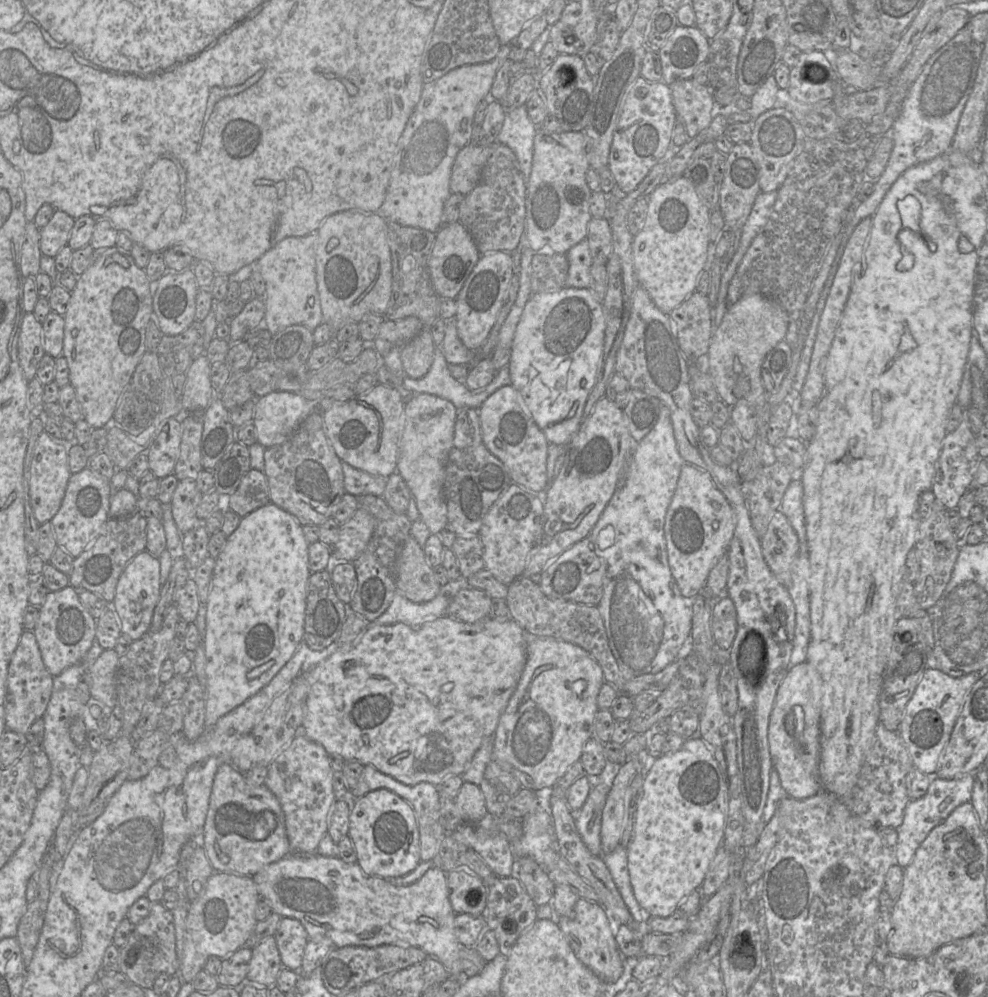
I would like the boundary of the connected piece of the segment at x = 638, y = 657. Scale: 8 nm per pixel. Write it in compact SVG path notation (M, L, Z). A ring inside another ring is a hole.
M661 403L656 424L650 430L650 432L634 446L630 470L627 474L624 485L616 489L609 503L606 505L605 509L600 515L598 521L587 536L590 542L594 544L594 550L596 554L606 561L606 574L604 576L603 595L597 604L597 607L605 625L610 649L618 664L620 672L626 681L632 680L645 674L655 674L665 669L670 663L675 661L684 643L688 640L689 637L691 637L693 612L690 607L686 606L684 602L685 597L682 596L680 589L671 573L668 563L668 553L665 538L666 513L672 501L680 476L680 471L684 463L685 462L677 449L677 443L674 437L674 431L671 422L670 409L666 404Z

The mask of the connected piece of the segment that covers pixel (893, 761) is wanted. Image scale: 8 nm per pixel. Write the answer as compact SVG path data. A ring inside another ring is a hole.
M879 723L875 740L868 751L855 785L840 800L864 822L876 827L899 827L904 819L904 811L911 800L908 796L906 777L914 767L898 731L888 730Z

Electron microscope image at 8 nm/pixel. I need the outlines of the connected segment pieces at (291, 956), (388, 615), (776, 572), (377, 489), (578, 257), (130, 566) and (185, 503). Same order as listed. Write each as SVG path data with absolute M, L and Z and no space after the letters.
M282 917L274 935L282 966L299 971L302 965L308 934L297 919Z
M465 578L450 580L441 586L438 595L426 603L414 603L400 591L396 591L388 609L370 625L393 625L403 623L411 627L419 627L446 615L452 598L463 588L470 587Z
M780 510L771 517L767 531L761 537L761 547L773 575L786 588L790 586L792 564L800 547L795 530Z
M342 461L341 466L344 473L344 488L347 493L355 496L374 495L383 497L387 478L369 474L344 461Z
M587 239L573 246L565 255L569 263L566 287L589 288L592 257Z
M148 551L138 553L124 568L116 586L111 607L114 609L122 635L133 641L142 638L150 629L154 609L160 599L160 562Z
M196 480L178 482L170 506L173 519L182 534L192 530L198 524L203 524L197 517L197 507L202 495L197 487Z

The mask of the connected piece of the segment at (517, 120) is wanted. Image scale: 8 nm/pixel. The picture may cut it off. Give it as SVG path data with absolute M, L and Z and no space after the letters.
M521 105L512 110L506 110L506 116L502 129L498 135L497 142L509 147L516 155L525 182L525 196L526 188L530 178L532 170L532 159L534 153L534 138L536 134L537 126L535 126L527 113L526 105Z

